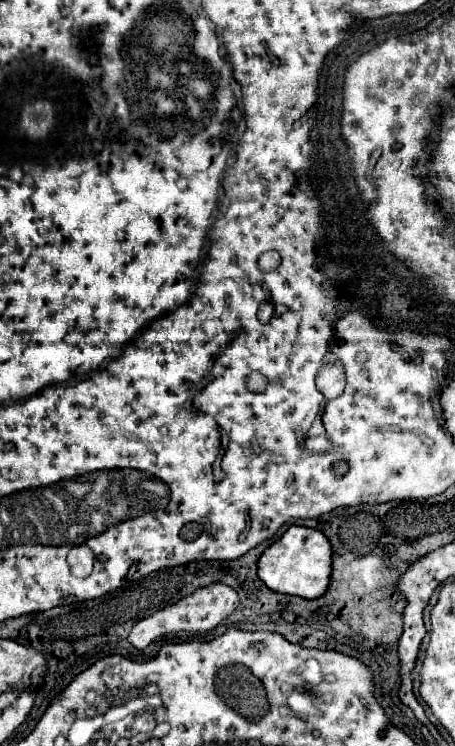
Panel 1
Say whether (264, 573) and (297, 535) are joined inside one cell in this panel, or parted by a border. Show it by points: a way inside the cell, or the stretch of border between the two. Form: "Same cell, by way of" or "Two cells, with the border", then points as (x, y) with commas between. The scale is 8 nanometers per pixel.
Same cell, by way of (270, 578)

